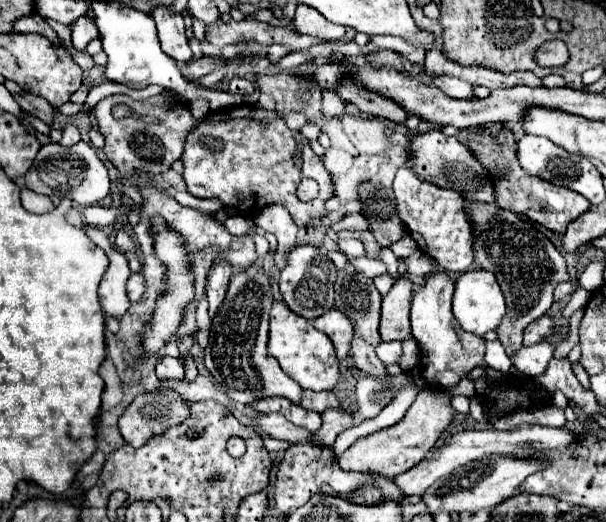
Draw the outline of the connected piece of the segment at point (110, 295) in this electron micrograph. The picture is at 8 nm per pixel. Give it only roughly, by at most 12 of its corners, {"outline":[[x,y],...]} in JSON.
{"outline":[[83,225],[89,239],[109,257],[99,285],[107,317],[121,319],[131,307],[125,283],[129,263],[107,235]]}

